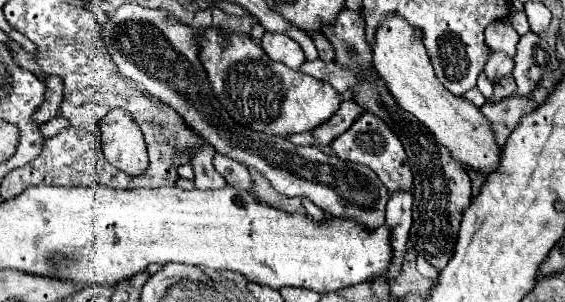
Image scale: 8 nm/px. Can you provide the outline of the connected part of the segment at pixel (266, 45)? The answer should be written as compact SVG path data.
M266 32L262 36L262 48L270 56L270 60L282 62L292 70L300 70L300 66L306 62L300 44L288 36L284 36L284 34Z

